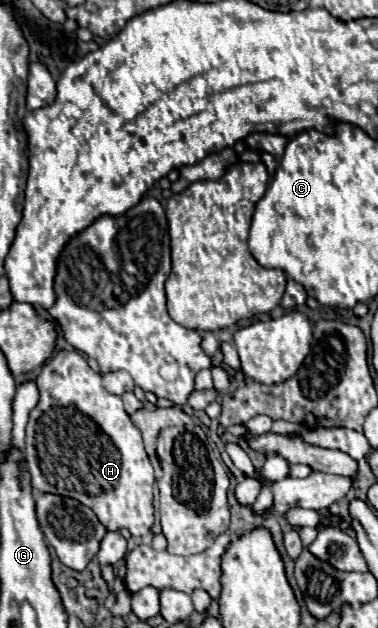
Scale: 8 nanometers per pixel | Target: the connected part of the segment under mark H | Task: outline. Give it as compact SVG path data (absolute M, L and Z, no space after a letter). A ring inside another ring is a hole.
M58 351L52 359L42 365L36 379L40 389L40 401L30 411L26 425L26 469L32 477L32 493L54 493L72 497L82 505L90 507L100 523L108 531L120 527L130 529L132 535L146 535L154 523L154 471L144 451L142 433L124 411L122 399L104 391L100 373L90 369L86 359L78 351Z

